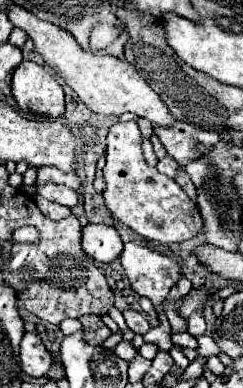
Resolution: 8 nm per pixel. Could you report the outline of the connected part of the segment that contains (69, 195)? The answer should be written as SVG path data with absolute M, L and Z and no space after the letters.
M45 183L37 187L37 193L43 195L49 201L61 203L65 207L75 207L77 205L77 193L65 185L55 185L55 183Z

